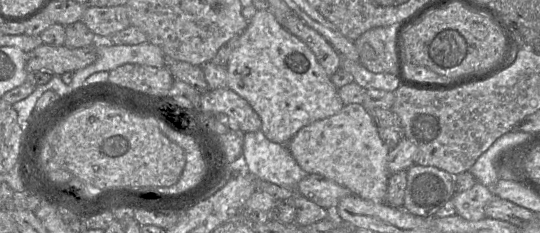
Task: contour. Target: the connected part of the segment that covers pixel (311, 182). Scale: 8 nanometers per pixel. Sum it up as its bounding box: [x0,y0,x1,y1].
[296,174,352,209]

